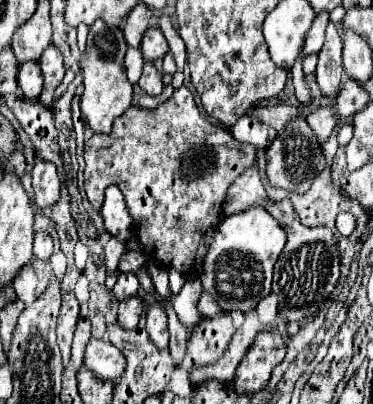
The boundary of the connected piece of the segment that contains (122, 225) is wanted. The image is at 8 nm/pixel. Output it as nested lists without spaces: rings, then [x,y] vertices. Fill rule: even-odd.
[[[116,185],[106,189],[106,199],[100,213],[104,217],[106,233],[110,233],[122,243],[132,239],[132,217],[128,215],[128,209],[124,205],[124,195]]]

